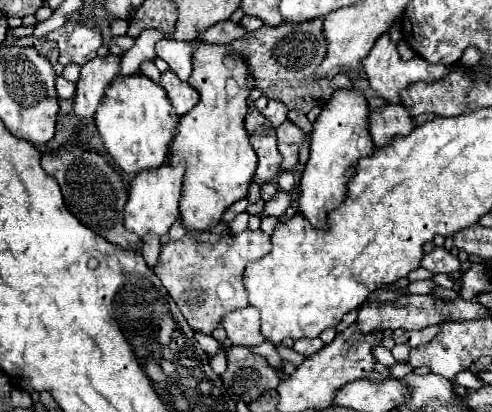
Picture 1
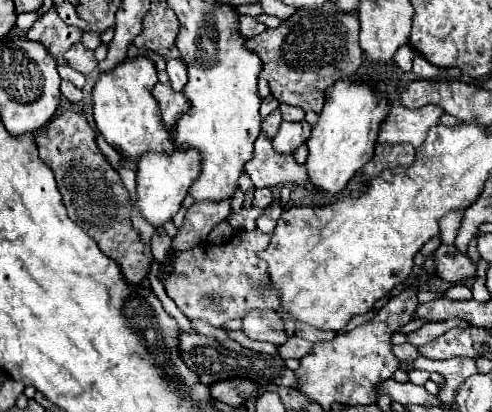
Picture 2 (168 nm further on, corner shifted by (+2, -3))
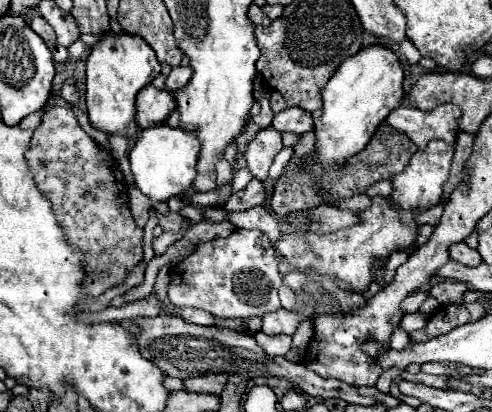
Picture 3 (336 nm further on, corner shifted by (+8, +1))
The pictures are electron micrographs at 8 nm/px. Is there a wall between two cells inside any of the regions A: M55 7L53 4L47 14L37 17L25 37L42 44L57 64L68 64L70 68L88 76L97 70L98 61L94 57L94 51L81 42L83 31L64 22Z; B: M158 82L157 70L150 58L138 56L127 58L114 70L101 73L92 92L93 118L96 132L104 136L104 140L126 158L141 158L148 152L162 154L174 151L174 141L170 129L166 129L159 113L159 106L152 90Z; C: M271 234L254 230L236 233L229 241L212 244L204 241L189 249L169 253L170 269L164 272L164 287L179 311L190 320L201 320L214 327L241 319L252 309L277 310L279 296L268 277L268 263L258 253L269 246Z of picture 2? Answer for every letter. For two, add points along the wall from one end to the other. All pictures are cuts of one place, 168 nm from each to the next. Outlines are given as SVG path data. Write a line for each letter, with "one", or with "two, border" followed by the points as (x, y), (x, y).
A: two, border (80, 41), (75, 42), (62, 55), (66, 63)
B: one
C: one

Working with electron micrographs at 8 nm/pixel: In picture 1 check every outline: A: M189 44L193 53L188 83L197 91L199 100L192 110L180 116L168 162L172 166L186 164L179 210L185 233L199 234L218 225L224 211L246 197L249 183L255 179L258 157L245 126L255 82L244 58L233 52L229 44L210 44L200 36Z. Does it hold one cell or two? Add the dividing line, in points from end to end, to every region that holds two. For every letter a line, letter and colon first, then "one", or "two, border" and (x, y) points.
A: one

